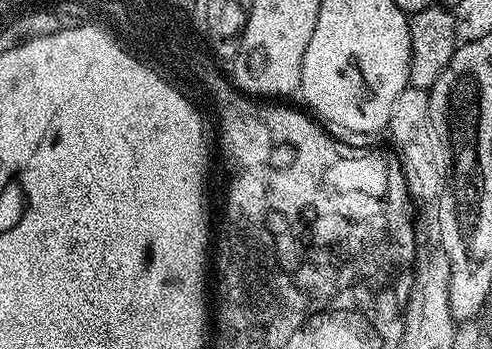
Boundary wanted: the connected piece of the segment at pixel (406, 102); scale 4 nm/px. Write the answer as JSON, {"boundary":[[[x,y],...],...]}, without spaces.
{"boundary":[[[406,87],[395,101],[389,118],[388,134],[393,134],[393,147],[396,158],[405,175],[405,186],[409,188],[414,200],[441,198],[443,189],[449,185],[449,162],[447,149],[443,149],[443,141],[439,141],[439,131],[431,121],[429,112],[429,92],[418,87]]]}

